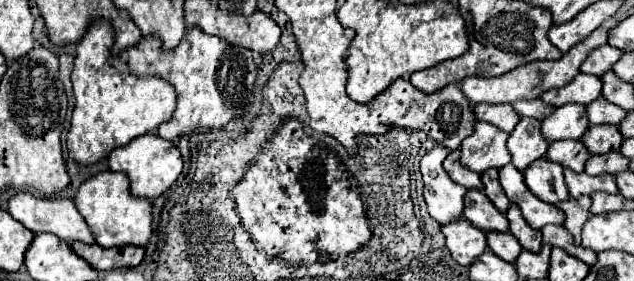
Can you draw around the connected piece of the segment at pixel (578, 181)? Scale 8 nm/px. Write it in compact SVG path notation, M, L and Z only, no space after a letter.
M564 171L566 185L572 197L580 195L590 195L594 191L604 191L604 193L618 193L616 179L614 175L588 175L588 173L576 173L576 171Z

